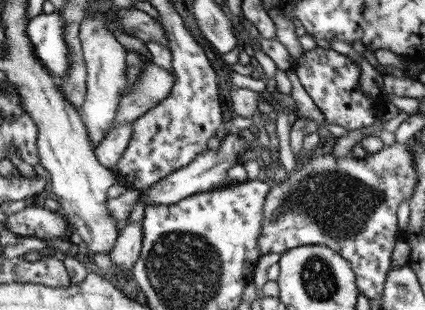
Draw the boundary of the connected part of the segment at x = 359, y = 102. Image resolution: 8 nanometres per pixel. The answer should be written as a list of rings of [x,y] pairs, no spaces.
[[[315,47],[296,60],[295,73],[311,96],[328,124],[338,124],[347,130],[371,126],[381,118],[382,107],[390,97],[382,94],[371,98],[360,88],[362,69],[359,65],[333,49]]]

